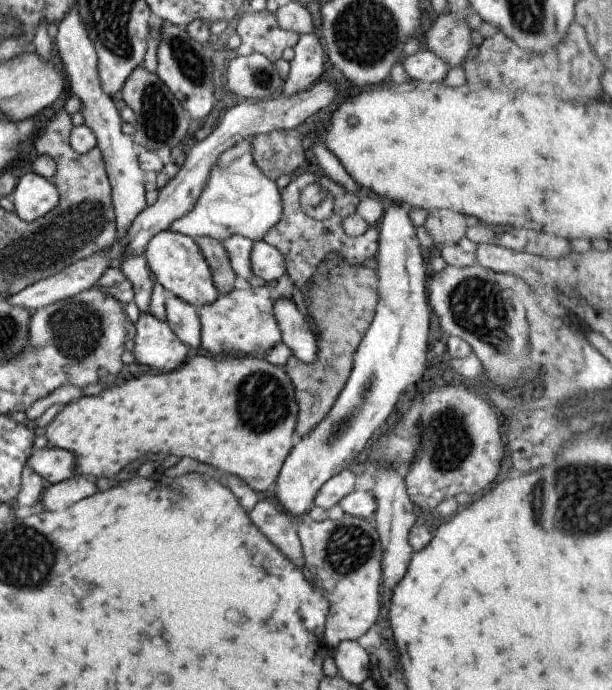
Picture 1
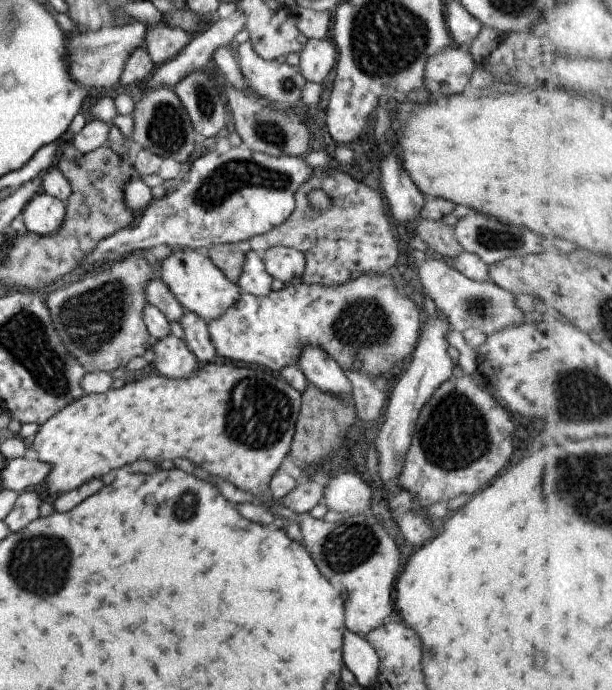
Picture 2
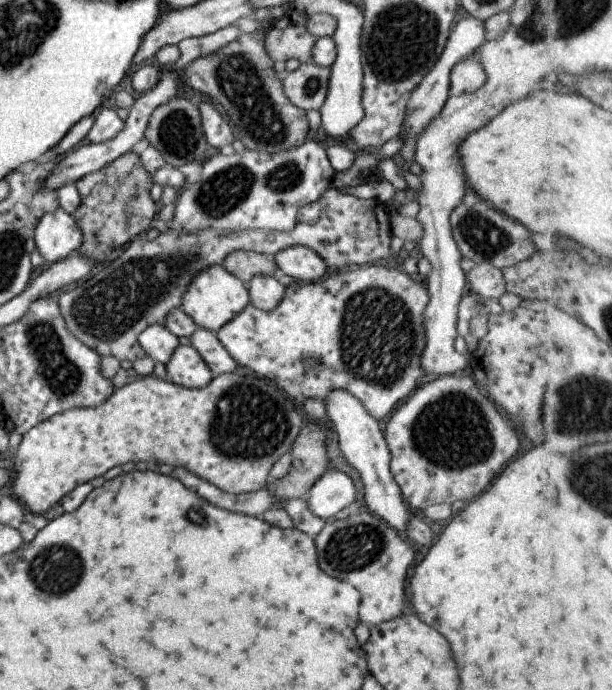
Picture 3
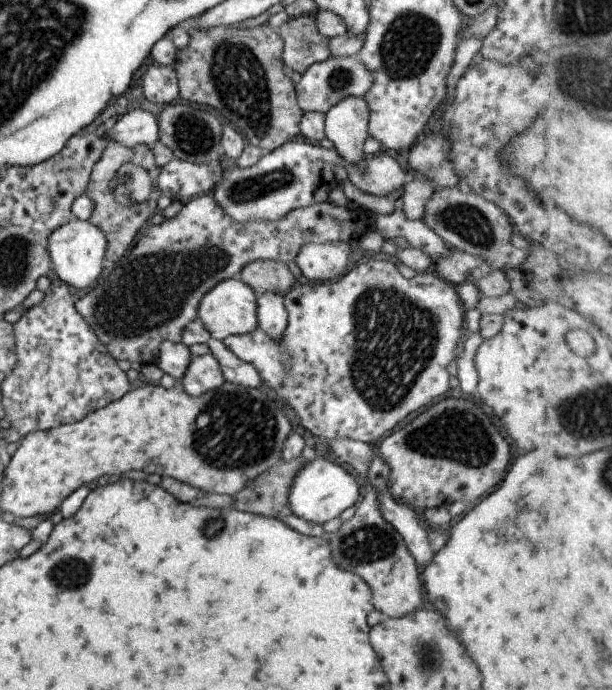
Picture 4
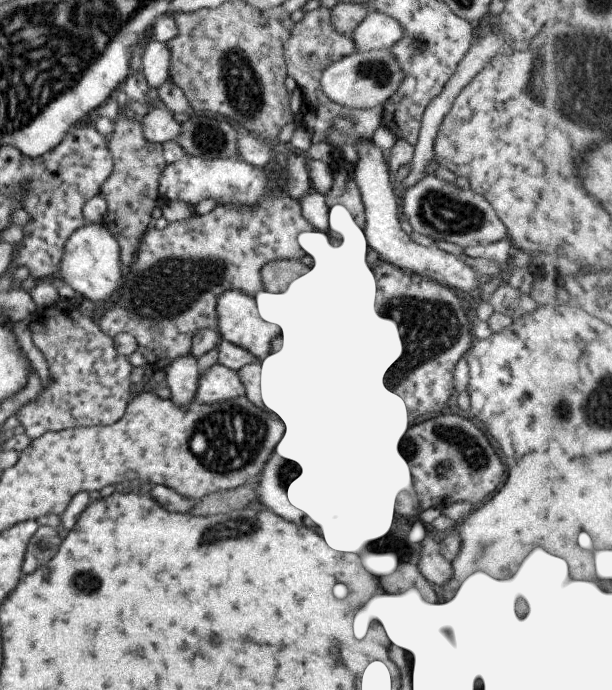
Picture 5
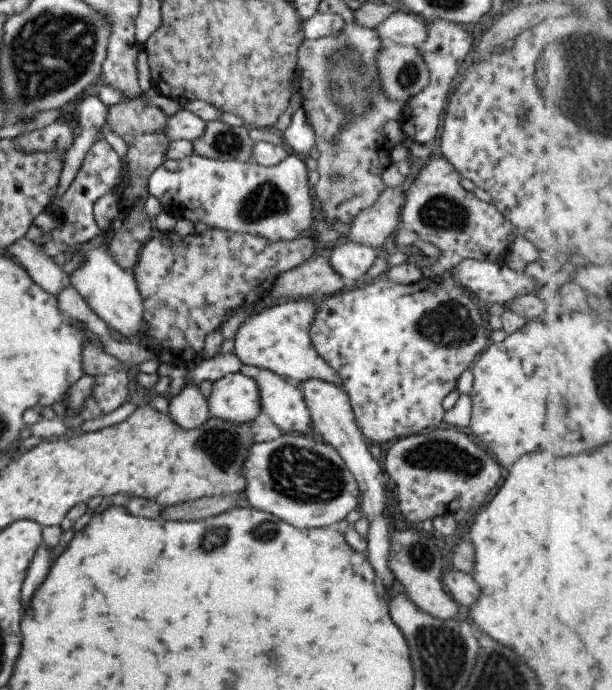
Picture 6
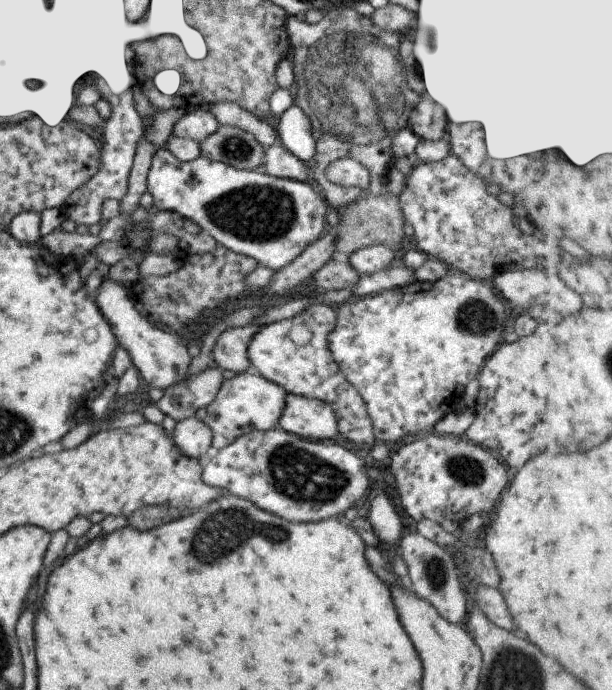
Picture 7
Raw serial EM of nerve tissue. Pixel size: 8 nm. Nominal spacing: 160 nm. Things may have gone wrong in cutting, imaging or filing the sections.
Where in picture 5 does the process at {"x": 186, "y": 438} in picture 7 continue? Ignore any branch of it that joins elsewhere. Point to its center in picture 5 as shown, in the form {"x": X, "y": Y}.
{"x": 181, "y": 376}

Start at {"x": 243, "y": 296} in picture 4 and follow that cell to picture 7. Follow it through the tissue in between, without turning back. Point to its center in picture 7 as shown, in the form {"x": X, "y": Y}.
{"x": 294, "y": 354}

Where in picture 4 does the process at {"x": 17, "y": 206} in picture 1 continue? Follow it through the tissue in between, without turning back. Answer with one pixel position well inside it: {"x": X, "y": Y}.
{"x": 76, "y": 250}

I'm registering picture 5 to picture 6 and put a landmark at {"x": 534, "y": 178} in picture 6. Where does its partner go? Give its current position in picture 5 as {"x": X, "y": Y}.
{"x": 534, "y": 178}

